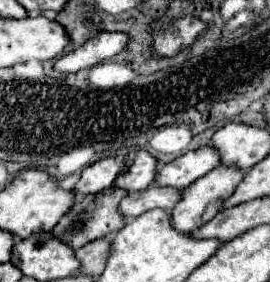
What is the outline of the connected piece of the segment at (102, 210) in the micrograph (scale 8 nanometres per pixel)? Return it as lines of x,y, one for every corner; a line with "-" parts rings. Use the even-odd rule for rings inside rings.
111,186
111,188
107,188
107,190
99,192
99,194
77,196
73,208
59,220
59,224
55,226
53,234
55,234
61,242
67,240
67,244
69,244
73,250
77,250
79,246
85,246
85,244
89,244
89,242
93,242
93,240
97,240
97,238
113,236
113,234
115,234
117,230
121,230
123,224
125,224
123,216
119,214
119,202
121,202
121,198
123,198
125,194
127,194
125,190

